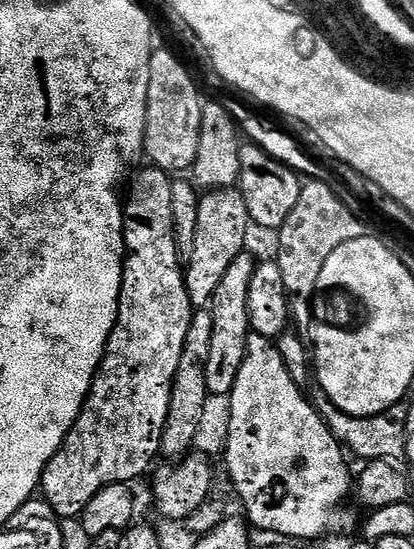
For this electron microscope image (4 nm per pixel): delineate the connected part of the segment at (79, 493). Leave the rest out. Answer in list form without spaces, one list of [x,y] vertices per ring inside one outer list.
[[[145,167],[137,170],[138,178],[134,181],[134,186],[130,189],[130,202],[127,200],[124,205],[124,220],[126,222],[126,266],[122,276],[122,290],[118,300],[118,318],[114,324],[112,335],[106,344],[106,353],[102,356],[102,365],[98,369],[98,374],[94,377],[94,382],[90,388],[90,393],[86,397],[84,407],[72,427],[72,431],[64,439],[58,454],[48,463],[48,467],[42,476],[40,486],[41,496],[45,502],[51,506],[53,512],[59,518],[81,518],[82,512],[92,503],[94,496],[102,489],[107,489],[109,485],[121,485],[123,483],[134,483],[134,480],[149,467],[154,461],[154,456],[158,457],[161,447],[162,432],[168,419],[169,403],[172,399],[173,381],[176,379],[177,367],[180,364],[180,357],[184,352],[184,343],[188,336],[190,321],[193,319],[195,310],[192,308],[186,290],[186,278],[184,276],[184,261],[178,258],[178,241],[174,238],[174,189],[170,186],[172,181],[171,174],[166,170],[157,167]]]

